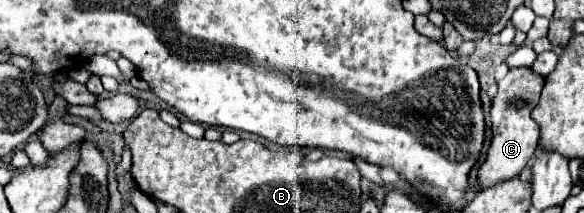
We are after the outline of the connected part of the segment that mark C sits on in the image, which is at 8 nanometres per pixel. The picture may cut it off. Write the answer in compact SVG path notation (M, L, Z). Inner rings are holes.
M511 68L503 80L497 82L497 94L491 100L491 146L487 150L485 162L477 170L477 186L475 190L485 190L495 186L497 182L511 180L519 176L533 160L537 140L539 140L539 126L531 118L533 108L539 102L541 90L545 80L533 74L529 68Z

